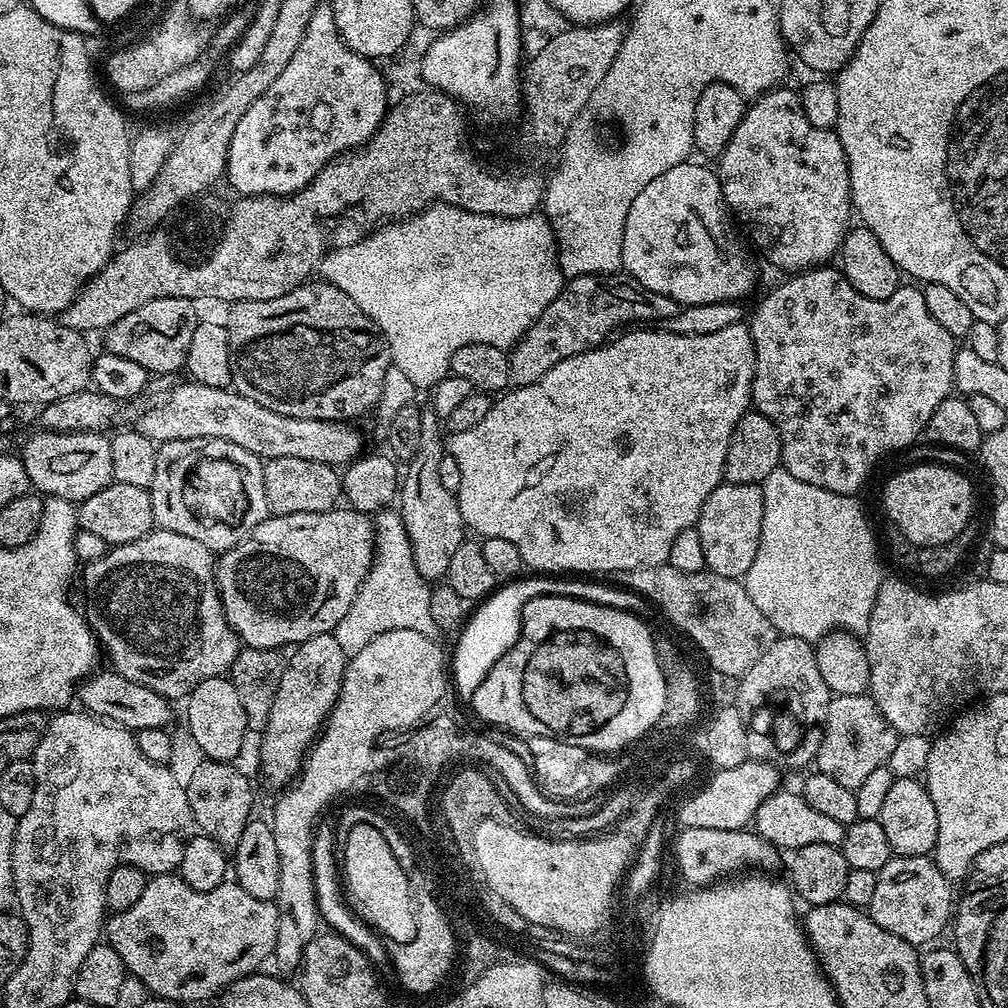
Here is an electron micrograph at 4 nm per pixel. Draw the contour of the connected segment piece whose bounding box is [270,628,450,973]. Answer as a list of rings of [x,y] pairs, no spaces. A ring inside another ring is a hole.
[[[386,630],[386,634],[378,634],[378,638],[374,638],[374,642],[369,642],[362,650],[358,650],[358,654],[354,654],[347,661],[344,669],[344,681],[340,687],[340,693],[336,699],[336,704],[332,708],[332,713],[328,715],[327,721],[320,733],[316,737],[298,775],[295,777],[294,782],[289,783],[287,787],[279,793],[280,796],[276,800],[276,805],[272,808],[272,816],[270,815],[270,823],[272,826],[272,833],[274,833],[274,842],[278,846],[278,858],[280,859],[280,873],[278,874],[278,890],[276,891],[276,899],[274,901],[276,909],[278,910],[278,938],[276,939],[276,950],[274,953],[274,961],[281,968],[279,971],[295,973],[300,966],[300,960],[304,956],[306,946],[311,940],[317,936],[322,928],[322,919],[319,910],[319,906],[316,904],[315,894],[315,879],[312,877],[312,842],[314,837],[314,821],[316,815],[331,802],[335,796],[340,796],[343,792],[348,792],[352,787],[359,785],[364,778],[360,775],[360,772],[364,772],[365,767],[369,765],[369,745],[372,744],[373,736],[376,736],[378,732],[381,732],[383,728],[396,728],[396,725],[409,725],[415,727],[419,725],[421,721],[425,719],[429,714],[435,713],[436,703],[444,696],[444,691],[449,691],[450,688],[450,672],[446,667],[446,652],[436,645],[437,641],[433,637],[427,636],[426,634],[418,634],[418,630]]]

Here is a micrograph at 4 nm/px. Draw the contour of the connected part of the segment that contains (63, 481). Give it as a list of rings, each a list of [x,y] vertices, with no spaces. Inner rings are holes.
[[[36,430],[25,442],[24,449],[19,449],[18,455],[26,466],[29,485],[45,497],[57,496],[79,502],[113,483],[110,439],[104,432]]]

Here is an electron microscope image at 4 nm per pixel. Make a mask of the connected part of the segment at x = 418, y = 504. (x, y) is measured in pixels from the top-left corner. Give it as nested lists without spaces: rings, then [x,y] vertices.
[[[432,410],[421,411],[420,417],[422,418],[420,451],[407,461],[408,472],[406,468],[398,493],[398,511],[406,526],[406,534],[410,538],[418,574],[422,574],[422,578],[426,581],[440,582],[447,577],[450,558],[454,558],[454,550],[458,550],[458,546],[466,539],[466,525],[460,513],[461,501],[456,501],[457,493],[446,490],[446,486],[442,486],[442,477],[438,474],[438,462],[446,452],[445,441],[442,436],[440,440],[440,428],[436,425],[438,417]]]

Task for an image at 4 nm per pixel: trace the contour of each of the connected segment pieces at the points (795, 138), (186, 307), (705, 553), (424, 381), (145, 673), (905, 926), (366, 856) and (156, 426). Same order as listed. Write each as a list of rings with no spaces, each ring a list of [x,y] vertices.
[[[777,86],[771,92],[765,92],[763,96],[757,96],[745,107],[742,122],[738,122],[738,130],[734,130],[734,134],[730,138],[730,142],[725,146],[724,153],[718,158],[718,175],[720,178],[720,189],[724,195],[724,203],[729,209],[740,215],[740,220],[744,224],[748,224],[748,228],[752,231],[752,236],[756,239],[758,247],[764,251],[764,256],[776,268],[781,268],[784,274],[799,274],[809,268],[818,268],[829,263],[828,260],[837,255],[844,241],[844,236],[848,233],[850,221],[853,219],[854,209],[852,206],[852,191],[850,190],[850,174],[848,173],[848,159],[842,150],[842,142],[836,137],[835,131],[830,128],[819,128],[818,126],[810,126],[810,118],[806,118],[806,114],[802,110],[802,102],[800,101],[800,93],[794,87],[784,88],[785,86]]]
[[[158,298],[154,302],[146,302],[146,306],[130,310],[126,318],[118,318],[114,326],[106,329],[107,351],[130,358],[130,362],[138,362],[138,366],[146,366],[150,374],[181,371],[190,350],[190,338],[194,338],[198,323],[196,308],[197,305],[186,298]]]
[[[721,482],[702,502],[700,516],[696,520],[694,527],[698,530],[698,539],[702,541],[702,558],[705,569],[720,574],[725,578],[740,580],[750,570],[750,565],[754,563],[754,558],[758,554],[758,542],[762,538],[762,490],[758,484],[730,484]]]
[[[437,202],[399,222],[385,222],[369,232],[372,233],[365,240],[360,240],[357,244],[348,244],[345,248],[333,247],[327,253],[327,263],[332,263],[330,283],[338,286],[338,290],[350,294],[350,298],[354,298],[354,302],[358,302],[361,310],[383,332],[388,343],[392,345],[392,362],[395,371],[400,371],[410,383],[417,384],[418,387],[426,388],[426,390],[434,389],[442,377],[449,375],[454,350],[462,350],[462,346],[482,342],[505,350],[511,349],[513,344],[517,344],[524,337],[526,330],[530,330],[530,326],[534,326],[534,322],[538,322],[542,310],[546,310],[546,306],[550,306],[550,302],[554,302],[554,298],[558,298],[561,288],[566,283],[564,272],[560,269],[560,260],[556,256],[556,239],[552,224],[543,214],[519,216],[518,218],[487,216],[486,214],[467,212],[453,204]]]
[[[160,528],[159,530],[153,530],[147,532],[142,538],[138,538],[138,542],[130,542],[129,544],[117,544],[107,549],[107,555],[101,557],[98,561],[90,561],[85,563],[82,568],[82,580],[84,576],[84,600],[88,603],[86,607],[86,619],[88,624],[92,627],[92,631],[96,633],[96,639],[101,649],[106,650],[106,660],[109,660],[111,671],[117,672],[122,678],[126,678],[130,682],[138,682],[142,686],[146,686],[150,690],[154,690],[157,694],[167,698],[169,701],[176,702],[176,699],[187,698],[195,688],[197,688],[202,682],[206,682],[206,678],[214,678],[215,676],[223,676],[231,669],[234,658],[240,653],[241,643],[240,638],[237,636],[236,631],[228,625],[228,619],[224,613],[224,604],[220,601],[220,587],[216,585],[216,569],[214,567],[214,554],[206,546],[202,546],[202,542],[194,542],[194,538],[186,538],[186,534],[174,534],[170,530]]]
[[[893,855],[890,862],[886,862],[886,866],[882,866],[882,870],[876,873],[876,881],[874,882],[874,898],[870,898],[868,907],[866,909],[868,915],[874,918],[874,922],[878,922],[878,926],[882,926],[882,930],[890,930],[890,934],[898,934],[898,938],[902,938],[907,944],[913,946],[921,946],[920,944],[931,945],[936,935],[943,930],[944,927],[949,927],[950,921],[954,916],[954,899],[952,900],[952,888],[953,885],[942,874],[942,870],[936,865],[935,859],[931,855],[927,856],[898,856]]]
[[[356,825],[350,830],[342,853],[342,876],[346,881],[347,891],[352,891],[352,896],[356,899],[355,907],[385,941],[389,942],[393,937],[407,939],[414,936],[411,886],[393,850],[387,845],[386,838],[374,825]]]
[[[195,382],[180,384],[165,400],[148,408],[134,424],[135,431],[157,442],[186,438],[222,438],[250,450],[261,460],[306,458],[333,466],[353,464],[365,451],[364,436],[352,422],[311,420],[274,414],[231,387],[215,388]]]

